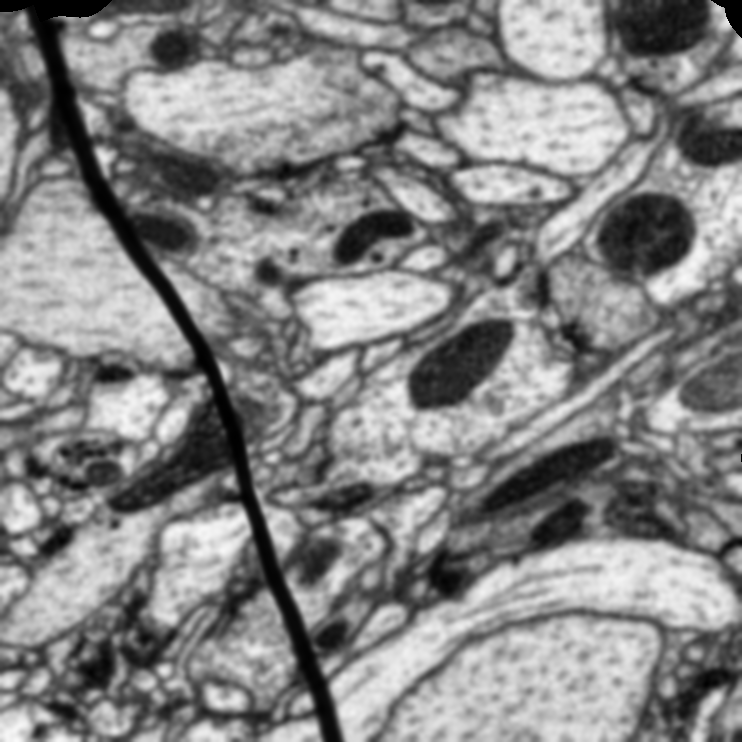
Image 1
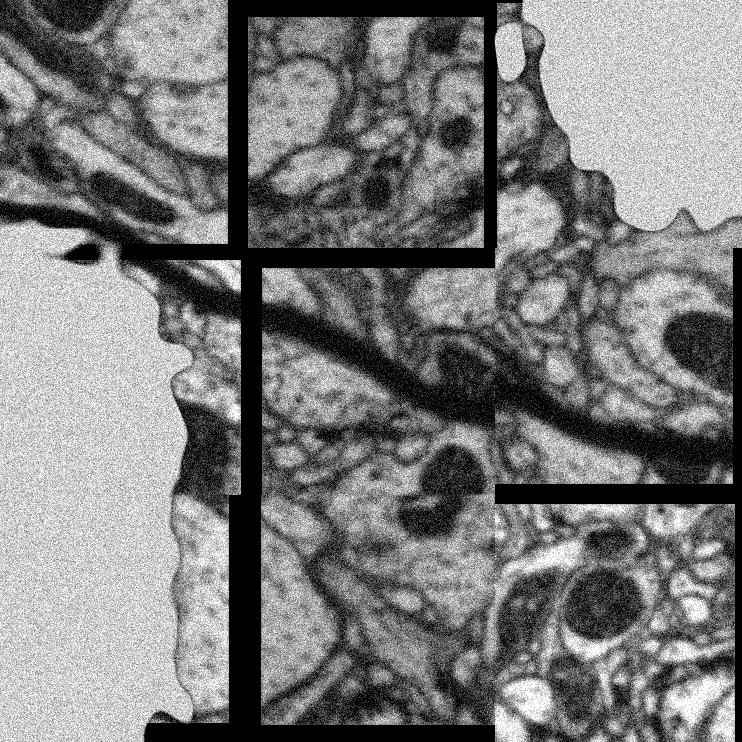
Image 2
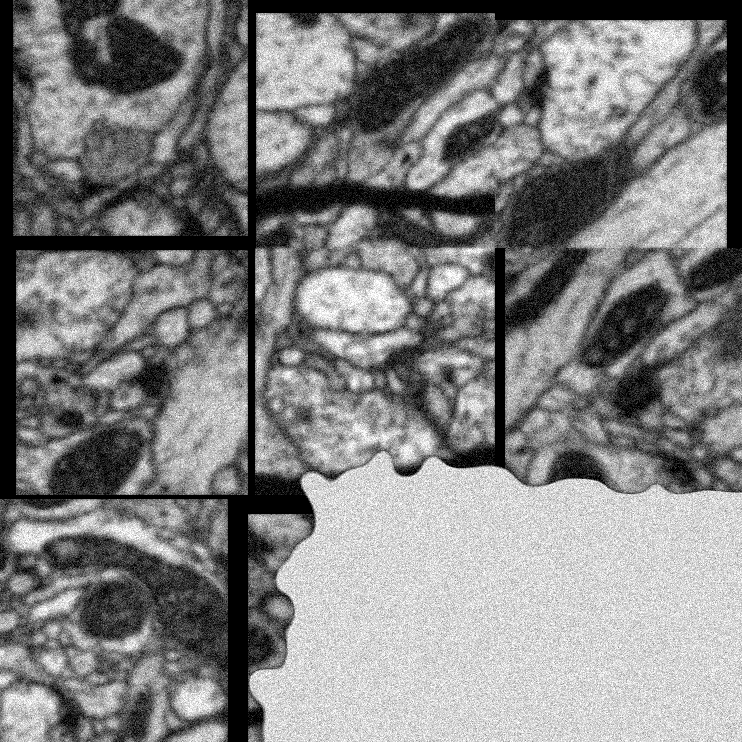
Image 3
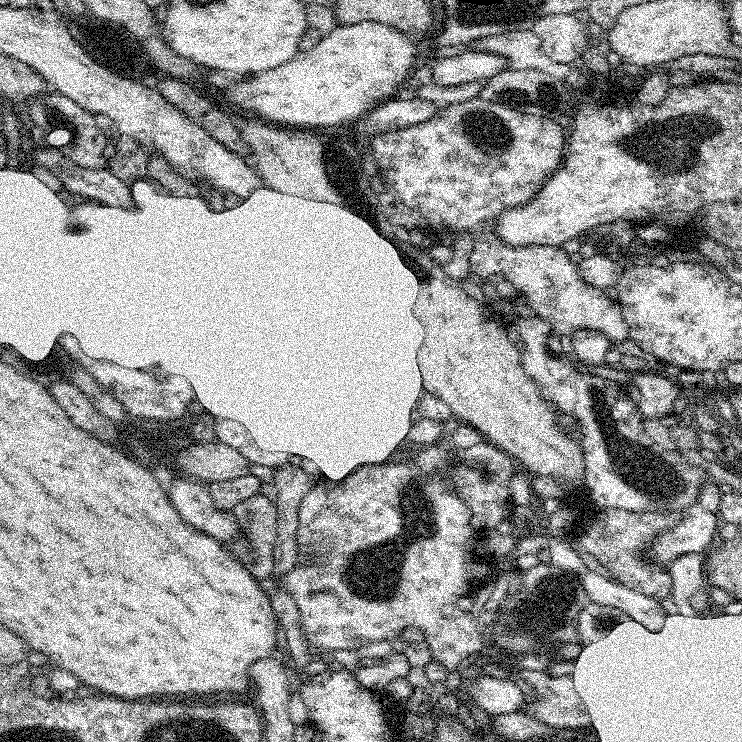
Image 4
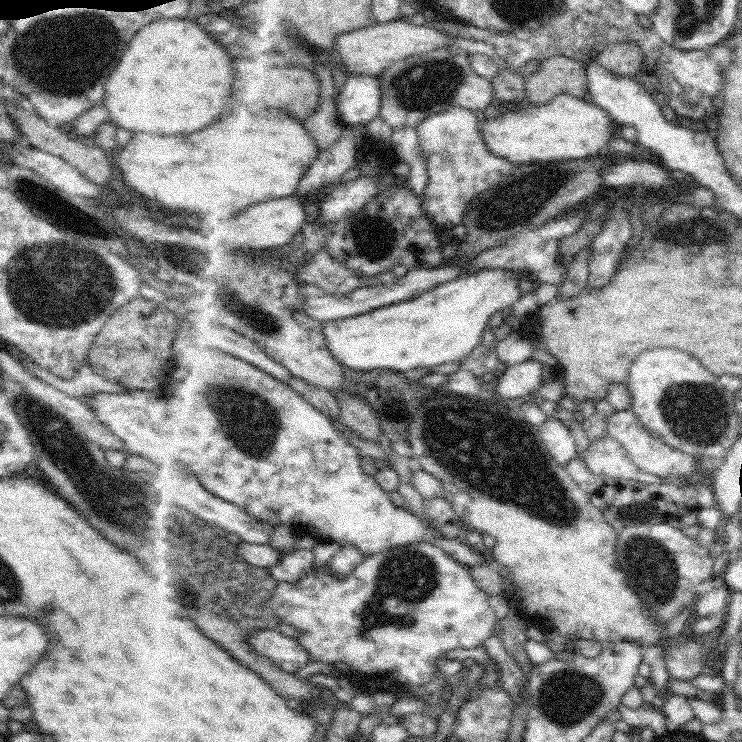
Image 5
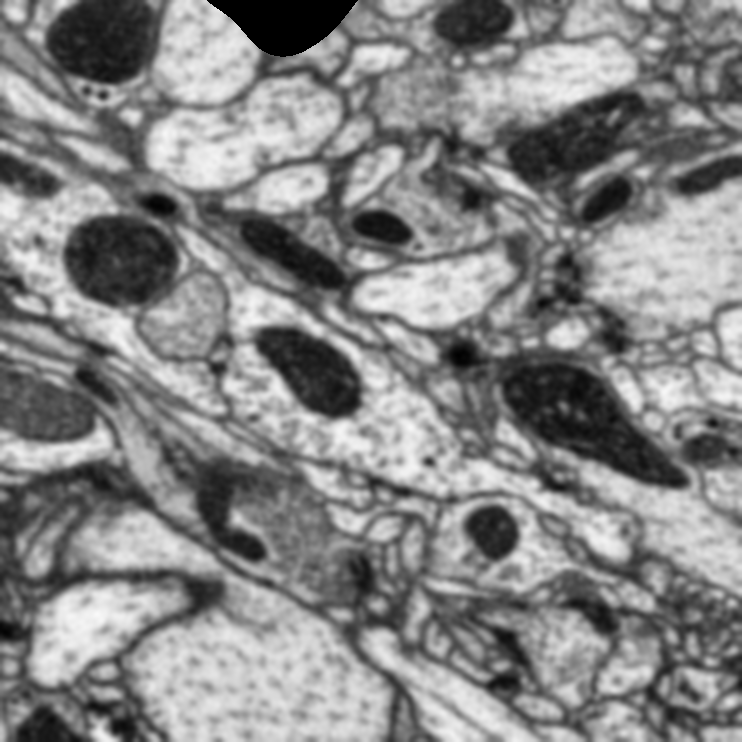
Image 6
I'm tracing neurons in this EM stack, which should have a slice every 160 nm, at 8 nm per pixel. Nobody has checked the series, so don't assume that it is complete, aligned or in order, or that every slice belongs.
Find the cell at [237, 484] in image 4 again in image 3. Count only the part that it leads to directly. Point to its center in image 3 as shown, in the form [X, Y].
[740, 479]

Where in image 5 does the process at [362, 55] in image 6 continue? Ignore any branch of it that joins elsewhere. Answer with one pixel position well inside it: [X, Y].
[360, 103]

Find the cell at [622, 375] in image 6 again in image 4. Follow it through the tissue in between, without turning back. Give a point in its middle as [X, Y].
[590, 345]

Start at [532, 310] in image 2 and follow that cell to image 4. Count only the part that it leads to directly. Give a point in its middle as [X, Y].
[599, 271]

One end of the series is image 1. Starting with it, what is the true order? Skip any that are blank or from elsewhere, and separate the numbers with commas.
1, 6, 5, 2, 3, 4

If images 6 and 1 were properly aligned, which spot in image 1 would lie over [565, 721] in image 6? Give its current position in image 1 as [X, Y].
[268, 728]

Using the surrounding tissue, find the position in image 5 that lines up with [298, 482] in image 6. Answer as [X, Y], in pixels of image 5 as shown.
[223, 529]

